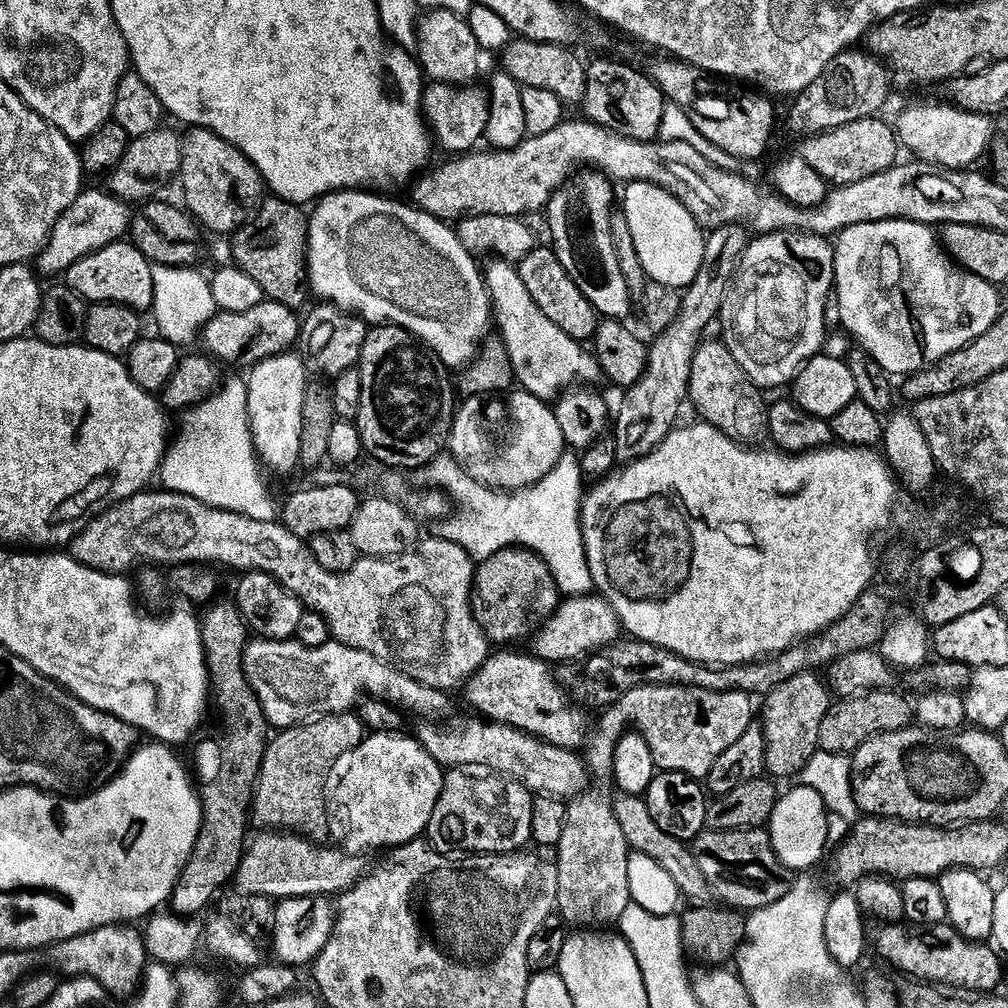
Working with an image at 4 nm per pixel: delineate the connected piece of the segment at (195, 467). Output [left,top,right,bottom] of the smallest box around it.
[158,379,278,523]

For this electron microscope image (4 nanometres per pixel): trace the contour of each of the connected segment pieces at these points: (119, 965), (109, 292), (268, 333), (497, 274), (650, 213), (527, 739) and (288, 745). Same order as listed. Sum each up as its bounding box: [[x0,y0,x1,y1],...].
[[59,926,150,996],[66,242,155,310],[203,300,298,368],[484,260,601,402],[622,182,706,290],[414,722,590,802],[255,714,366,838]]

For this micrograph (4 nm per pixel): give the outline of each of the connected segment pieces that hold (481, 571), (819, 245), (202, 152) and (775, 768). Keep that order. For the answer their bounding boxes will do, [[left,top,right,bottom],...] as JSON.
[[474,547,562,645],[718,232,836,390],[179,128,266,234],[762,671,834,777]]

